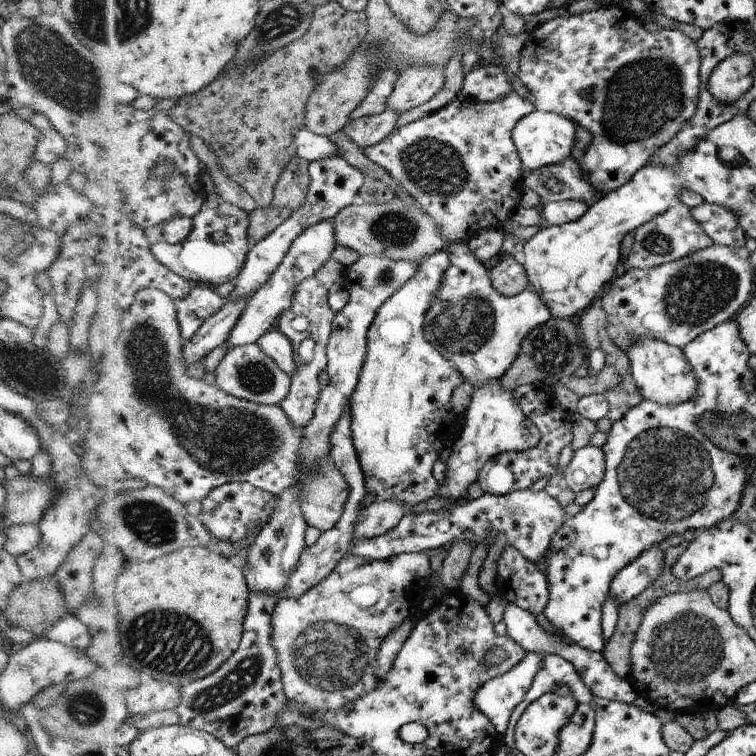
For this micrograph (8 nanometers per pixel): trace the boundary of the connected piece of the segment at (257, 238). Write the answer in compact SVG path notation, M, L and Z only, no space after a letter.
M267 207L255 210L250 215L250 244L260 244L270 234L274 234L284 222L288 222L292 215L293 210L290 208Z

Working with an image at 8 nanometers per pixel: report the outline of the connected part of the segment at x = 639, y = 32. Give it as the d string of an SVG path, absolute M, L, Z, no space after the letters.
M609 4L583 14L554 17L528 33L517 76L534 96L536 111L556 113L578 122L592 134L592 142L579 164L582 174L598 192L609 193L624 186L655 154L693 118L701 79L701 58L696 41L680 30L648 32L638 11Z

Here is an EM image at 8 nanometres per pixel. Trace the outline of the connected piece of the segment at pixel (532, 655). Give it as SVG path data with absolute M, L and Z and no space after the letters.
M526 652L513 670L488 680L478 690L477 708L493 721L499 735L506 732L513 710L521 704L529 686L533 685L534 676L542 666L544 656L538 652Z

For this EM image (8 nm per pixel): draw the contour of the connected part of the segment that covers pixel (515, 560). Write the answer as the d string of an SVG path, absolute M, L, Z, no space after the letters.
M505 546L500 558L496 563L496 574L500 575L504 586L514 592L514 606L516 608L526 609L533 615L540 614L545 610L549 602L549 579L546 578L544 571L540 570L537 565L532 564L521 552L512 546Z

